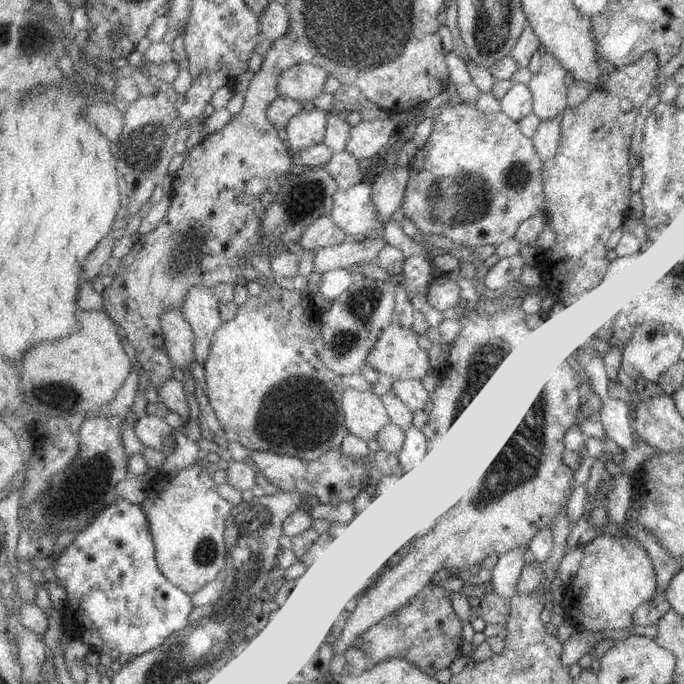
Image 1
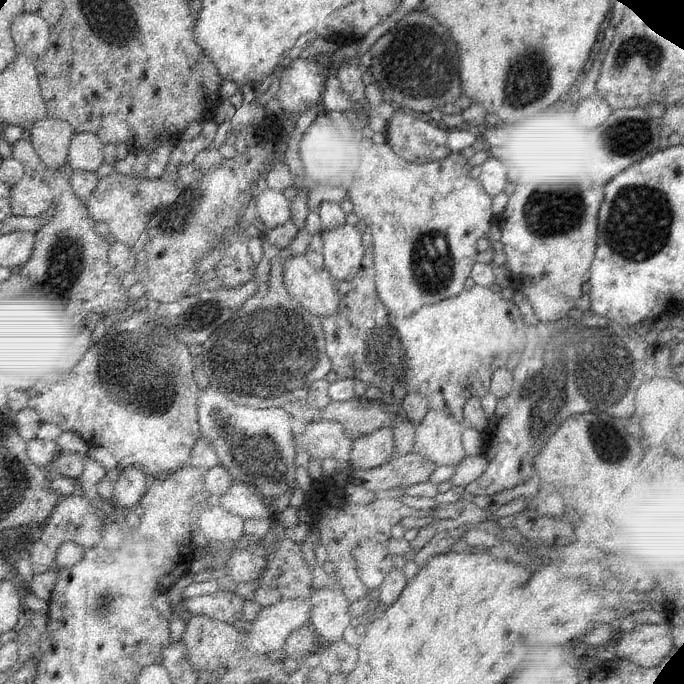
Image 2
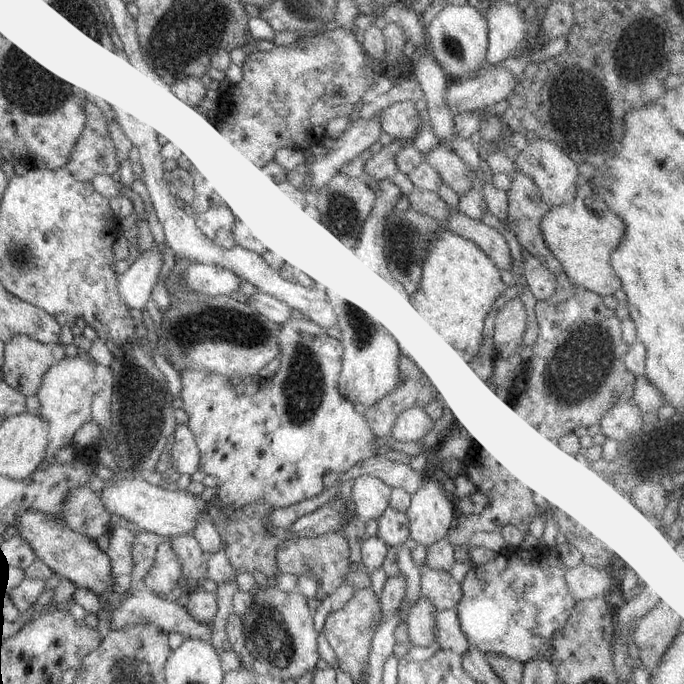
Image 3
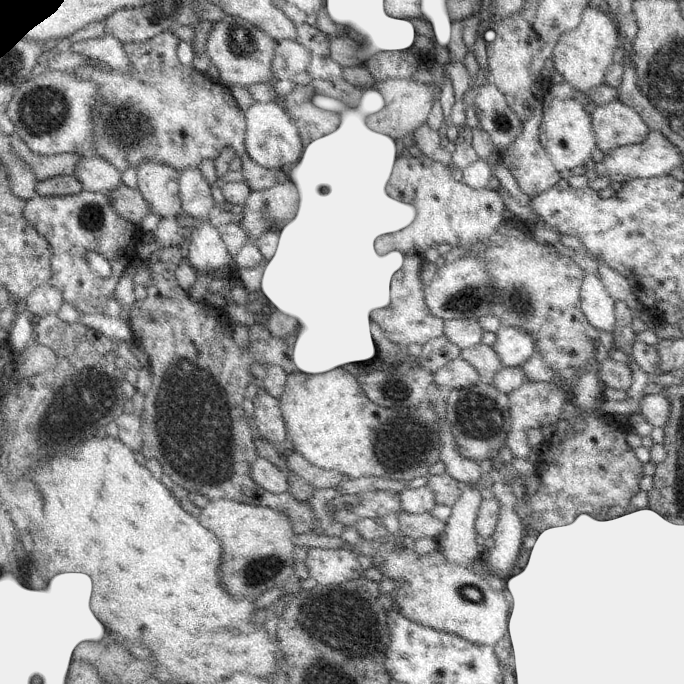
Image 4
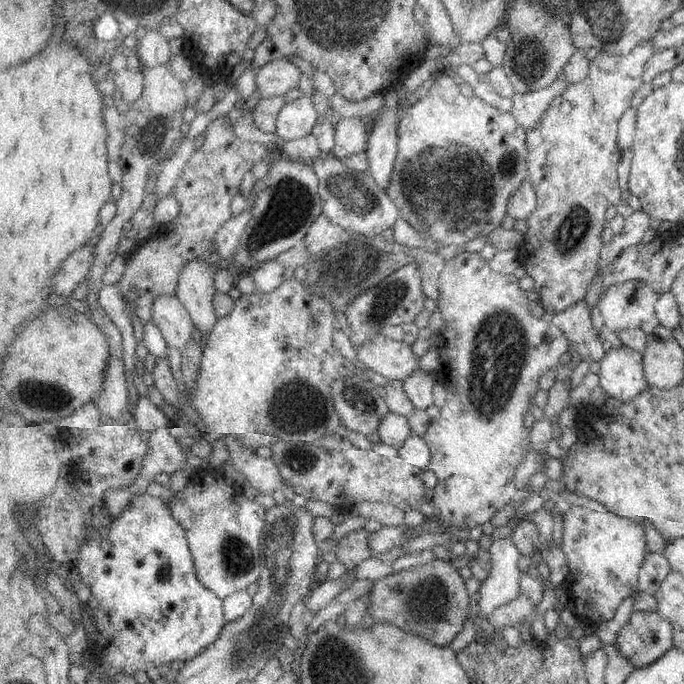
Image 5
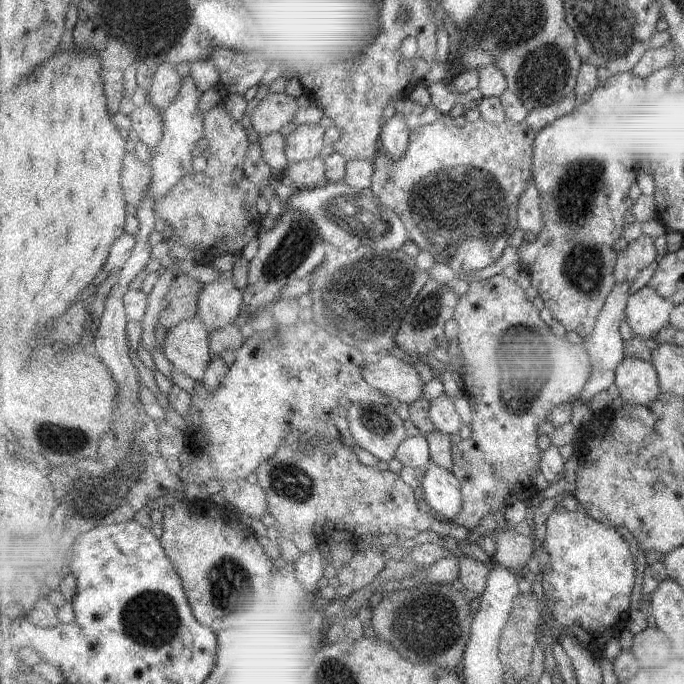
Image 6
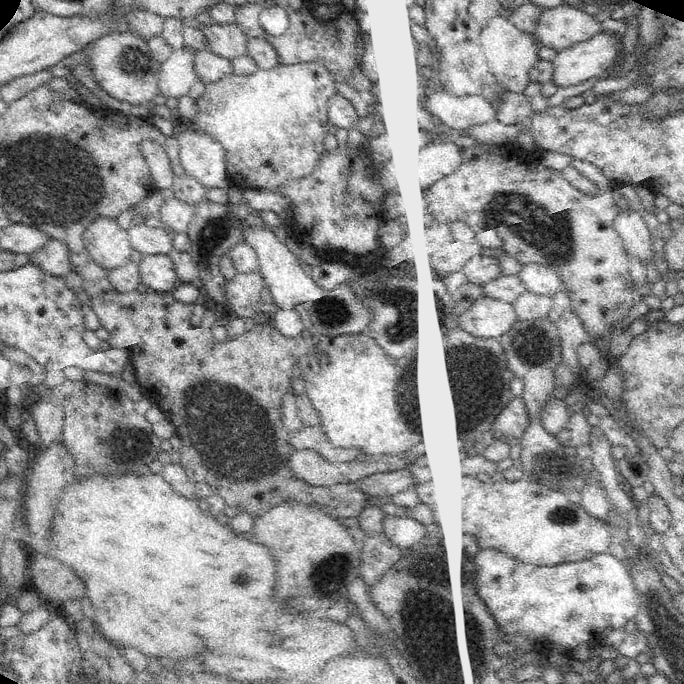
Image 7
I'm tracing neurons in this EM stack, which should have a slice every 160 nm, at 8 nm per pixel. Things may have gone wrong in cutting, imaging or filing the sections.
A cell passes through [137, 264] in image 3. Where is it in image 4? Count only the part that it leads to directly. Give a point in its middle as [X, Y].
[599, 305]

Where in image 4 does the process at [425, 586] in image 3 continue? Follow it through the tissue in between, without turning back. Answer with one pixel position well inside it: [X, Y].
[131, 202]

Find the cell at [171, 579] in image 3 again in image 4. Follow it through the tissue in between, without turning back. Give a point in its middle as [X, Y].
[389, 59]

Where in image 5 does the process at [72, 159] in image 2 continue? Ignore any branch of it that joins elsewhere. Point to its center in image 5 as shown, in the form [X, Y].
[622, 372]

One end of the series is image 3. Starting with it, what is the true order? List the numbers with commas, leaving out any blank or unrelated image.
3, 4, 7, 1, 5, 6, 2

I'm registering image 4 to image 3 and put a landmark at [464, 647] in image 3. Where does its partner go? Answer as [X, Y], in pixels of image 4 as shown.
[108, 177]

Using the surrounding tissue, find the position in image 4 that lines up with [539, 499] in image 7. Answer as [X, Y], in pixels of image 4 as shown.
[443, 567]

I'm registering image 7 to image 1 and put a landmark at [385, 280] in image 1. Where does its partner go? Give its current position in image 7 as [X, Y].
[332, 255]

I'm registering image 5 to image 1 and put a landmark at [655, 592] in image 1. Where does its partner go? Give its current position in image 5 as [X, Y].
[658, 558]

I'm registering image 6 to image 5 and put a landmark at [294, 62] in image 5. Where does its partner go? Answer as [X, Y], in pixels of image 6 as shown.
[301, 94]

